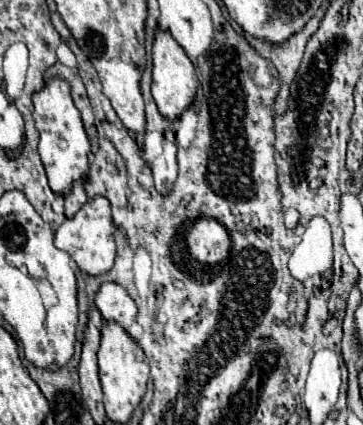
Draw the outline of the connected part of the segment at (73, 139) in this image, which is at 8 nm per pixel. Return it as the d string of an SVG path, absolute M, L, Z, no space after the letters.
M51 78L45 86L33 94L33 118L39 130L39 156L45 166L49 188L55 194L67 196L73 188L73 182L81 182L89 176L89 154L91 142L83 128L83 120L75 102L71 98L71 86L63 78Z

